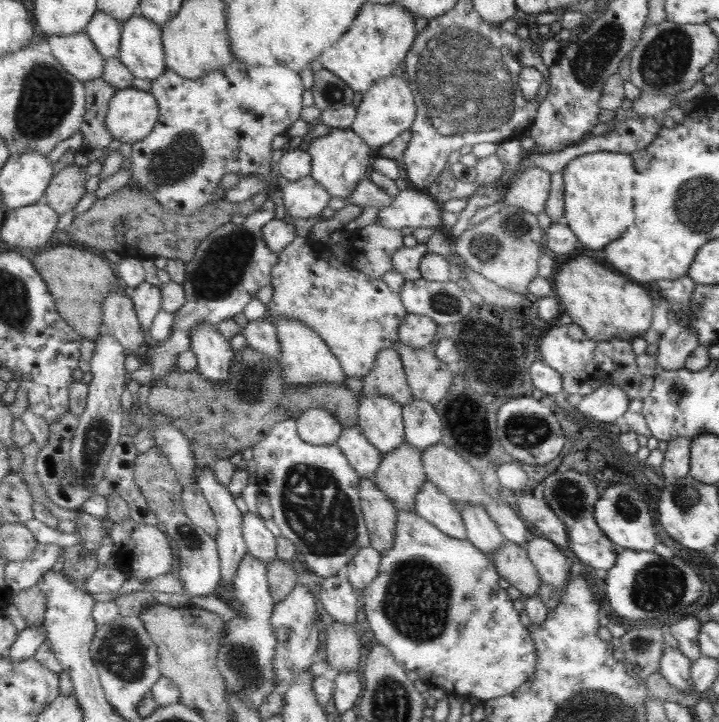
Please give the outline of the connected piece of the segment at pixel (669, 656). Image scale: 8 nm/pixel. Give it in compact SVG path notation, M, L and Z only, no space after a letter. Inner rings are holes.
M668 645L662 650L659 662L658 672L661 676L674 687L677 687L680 691L690 693L692 686L690 682L690 660L681 654L681 651L675 647L669 647Z

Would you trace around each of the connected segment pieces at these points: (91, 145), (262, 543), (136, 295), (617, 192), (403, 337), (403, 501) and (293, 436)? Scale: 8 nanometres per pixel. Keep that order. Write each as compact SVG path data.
M103 77L84 82L88 91L84 124L81 125L82 148L86 156L105 156L109 144L115 140L107 128L106 118L113 96L118 90Z
M247 512L242 526L248 543L248 552L260 558L265 564L272 563L278 557L278 537L267 528L265 519L260 515Z
M143 282L143 284L130 290L130 295L134 300L134 307L141 321L143 331L148 334L155 317L163 308L161 286L157 287L157 285L153 286L149 282Z
M595 151L582 154L572 158L562 170L563 179L563 224L569 227L569 230L581 244L583 252L588 254L600 254L605 244L609 244L613 238L617 238L619 234L625 234L625 230L637 230L639 226L639 216L633 216L633 196L631 196L631 188L633 181L637 184L645 184L639 182L639 176L633 170L633 163L630 155L620 152Z
M408 313L400 326L400 342L413 350L432 348L432 342L437 336L439 323L428 316Z
M405 442L399 448L390 453L383 454L380 468L377 471L375 483L389 496L393 501L397 510L415 511L417 494L423 492L425 484L427 484L428 476L424 469L424 459L422 450L419 450L411 443Z
M292 419L276 424L265 435L263 442L250 450L250 455L256 461L258 489L269 498L272 519L281 534L295 543L298 552L305 558L307 568L315 575L327 578L339 574L339 570L348 566L360 548L372 544L360 499L360 475L336 444L314 445L305 442L298 433L297 420Z

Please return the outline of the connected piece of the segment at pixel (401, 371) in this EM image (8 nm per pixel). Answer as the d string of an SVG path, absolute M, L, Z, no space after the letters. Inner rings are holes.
M389 349L381 352L377 358L376 368L364 378L363 382L361 394L365 398L385 395L402 407L414 399L401 354L397 350Z

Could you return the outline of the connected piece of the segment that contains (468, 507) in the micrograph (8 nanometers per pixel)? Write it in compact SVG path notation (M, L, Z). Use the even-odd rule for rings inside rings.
M465 503L459 509L467 530L466 539L476 546L477 550L490 554L505 541L497 525L488 517L481 505Z

